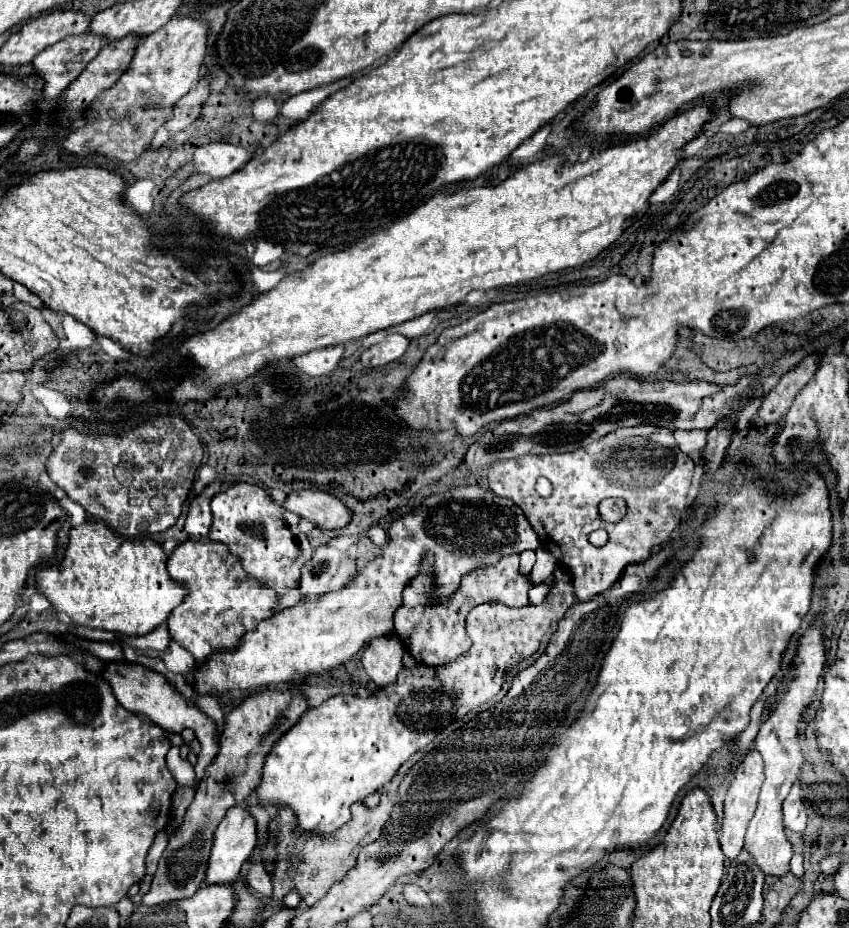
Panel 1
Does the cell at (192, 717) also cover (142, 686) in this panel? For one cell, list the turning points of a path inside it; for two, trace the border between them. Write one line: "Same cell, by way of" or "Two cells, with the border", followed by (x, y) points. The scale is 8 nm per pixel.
Same cell, by way of (157, 694)

